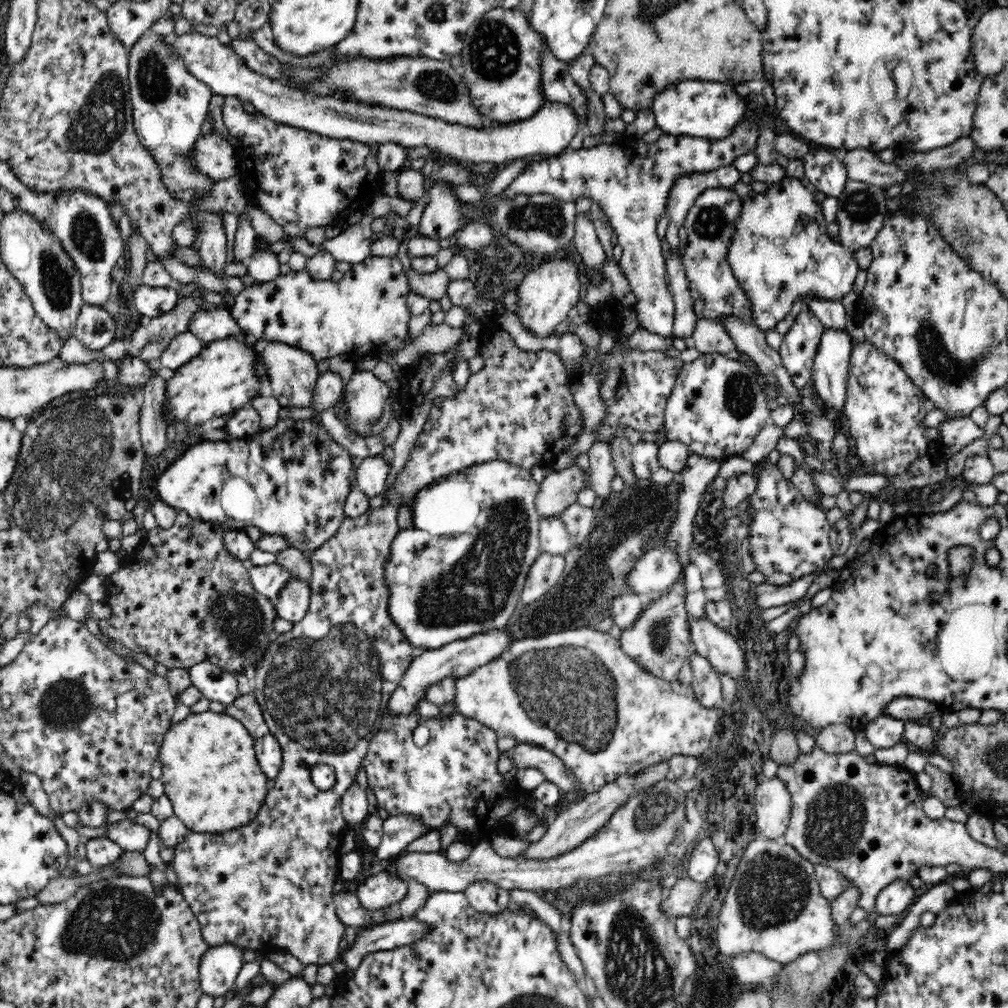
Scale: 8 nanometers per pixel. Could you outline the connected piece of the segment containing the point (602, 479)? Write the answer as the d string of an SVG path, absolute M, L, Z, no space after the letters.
M596 439L587 453L589 454L590 476L594 483L592 489L601 497L610 494L613 492L610 488L610 480L617 470L611 457L609 443Z

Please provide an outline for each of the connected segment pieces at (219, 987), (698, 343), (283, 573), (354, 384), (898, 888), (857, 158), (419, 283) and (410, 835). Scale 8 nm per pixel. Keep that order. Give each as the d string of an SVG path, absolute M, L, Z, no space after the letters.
M233 944L209 948L197 968L203 992L217 997L235 989L234 980L244 962L243 951Z
M700 318L694 325L689 342L701 353L718 352L723 355L734 355L739 352L724 325Z
M276 563L265 566L254 565L248 573L254 591L262 594L268 600L277 597L286 581L292 577L286 568L278 566Z
M358 369L352 373L344 387L348 397L351 419L345 424L364 437L372 436L375 431L370 428L378 421L384 411L384 405L394 393L390 385L376 376L374 371Z
M892 882L877 894L872 917L890 914L901 917L916 898L917 896L914 894L914 889L909 882Z
M869 149L848 151L843 164L848 179L874 184L881 189L904 179L905 172L899 170L889 156L876 154Z
M414 269L406 273L410 290L418 296L424 296L426 300L439 302L448 296L448 284L451 278L444 269L436 269L431 273L418 274Z
M412 813L389 815L383 820L383 836L375 856L381 859L394 859L406 852L408 844L412 844L412 841L432 829L424 823L422 815Z

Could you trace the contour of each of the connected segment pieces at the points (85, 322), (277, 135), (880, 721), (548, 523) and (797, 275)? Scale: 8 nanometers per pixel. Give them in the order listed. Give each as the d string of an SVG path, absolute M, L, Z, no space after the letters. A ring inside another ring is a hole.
M84 303L76 320L72 336L84 343L86 349L100 350L114 340L116 319L102 305Z
M235 96L224 97L220 108L222 121L229 133L239 141L238 176L246 188L247 201L266 210L281 224L288 237L302 237L312 226L338 223L354 212L363 212L368 203L380 192L380 170L376 156L370 154L370 146L347 139L320 136L297 127L280 124L262 114L250 115L243 111L241 100Z
M880 715L868 724L865 729L866 737L870 743L878 748L892 748L905 742L907 721L888 715Z
M560 515L541 517L539 537L541 552L564 556L570 550L570 533Z
M785 177L780 184L770 184L769 188L767 194L756 194L752 200L743 200L743 212L728 252L730 268L752 301L754 322L762 331L775 328L796 298L806 300L808 296L818 296L841 300L853 290L860 270L858 260L854 258L855 251L828 238L828 223L824 221L822 206L816 203L812 189L804 180Z

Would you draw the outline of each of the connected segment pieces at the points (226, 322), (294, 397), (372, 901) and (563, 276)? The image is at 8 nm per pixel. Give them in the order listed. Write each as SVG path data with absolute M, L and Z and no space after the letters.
M202 308L195 312L188 330L205 344L226 338L245 340L245 332L234 320L231 311L222 308Z
M264 341L259 343L258 355L266 370L266 377L272 388L272 396L276 398L276 403L282 406L302 406L309 407L312 400L312 392L317 381L317 361L310 353L302 349L290 346L280 341Z
M389 870L368 877L355 893L361 906L371 912L398 904L406 894L408 885L405 879Z
M560 257L528 271L520 284L514 288L516 309L512 312L526 332L538 338L550 338L556 328L566 320L570 310L578 304L580 294L580 272L569 258Z

